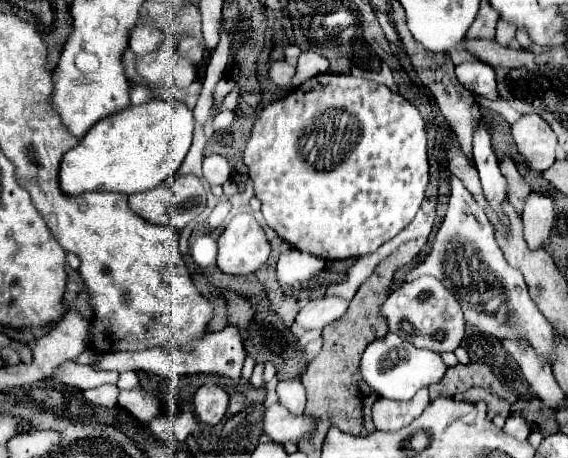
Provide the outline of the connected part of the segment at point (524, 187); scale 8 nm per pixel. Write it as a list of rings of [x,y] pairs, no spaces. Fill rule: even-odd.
[[[503,157],[499,165],[501,165],[501,171],[509,183],[509,203],[515,207],[517,213],[523,213],[525,201],[531,193],[531,185],[523,179],[523,175],[517,171],[515,163],[509,157]]]

